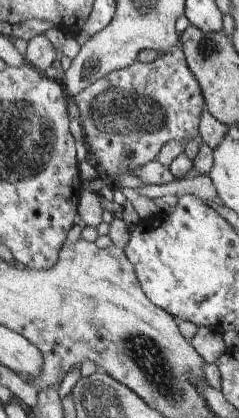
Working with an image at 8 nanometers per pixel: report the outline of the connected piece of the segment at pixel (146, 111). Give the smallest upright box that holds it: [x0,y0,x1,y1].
[73,46,206,187]

